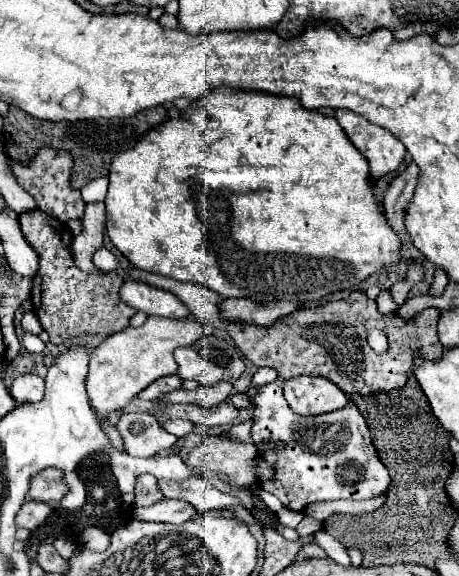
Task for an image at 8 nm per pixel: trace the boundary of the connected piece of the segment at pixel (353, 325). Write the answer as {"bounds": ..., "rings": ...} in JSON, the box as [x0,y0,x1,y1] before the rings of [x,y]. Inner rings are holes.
{"bounds":[132,268,442,396],"rings":[[[138,268],[132,270],[132,276],[136,280],[148,282],[156,288],[164,288],[176,294],[202,322],[208,322],[216,328],[224,328],[252,364],[274,368],[280,380],[296,376],[322,376],[334,382],[348,396],[376,396],[380,392],[402,388],[408,382],[408,378],[414,374],[414,354],[420,354],[420,358],[424,360],[442,358],[442,346],[436,338],[440,310],[436,308],[422,310],[416,316],[416,322],[406,322],[398,316],[386,318],[378,312],[374,300],[370,300],[364,292],[356,290],[346,300],[328,302],[318,308],[296,310],[280,318],[274,326],[260,330],[256,326],[232,326],[220,322],[218,296],[204,286],[184,284],[160,274],[152,274],[146,270],[142,272]],[[370,328],[380,328],[386,332],[390,348],[384,354],[374,354],[374,350],[368,346],[366,332]]]}

